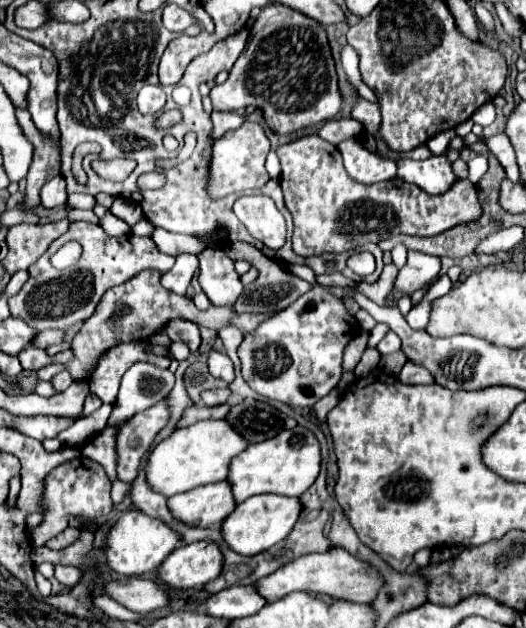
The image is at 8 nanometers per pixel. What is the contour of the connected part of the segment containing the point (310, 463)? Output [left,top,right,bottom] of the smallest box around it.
[226,425,320,503]

